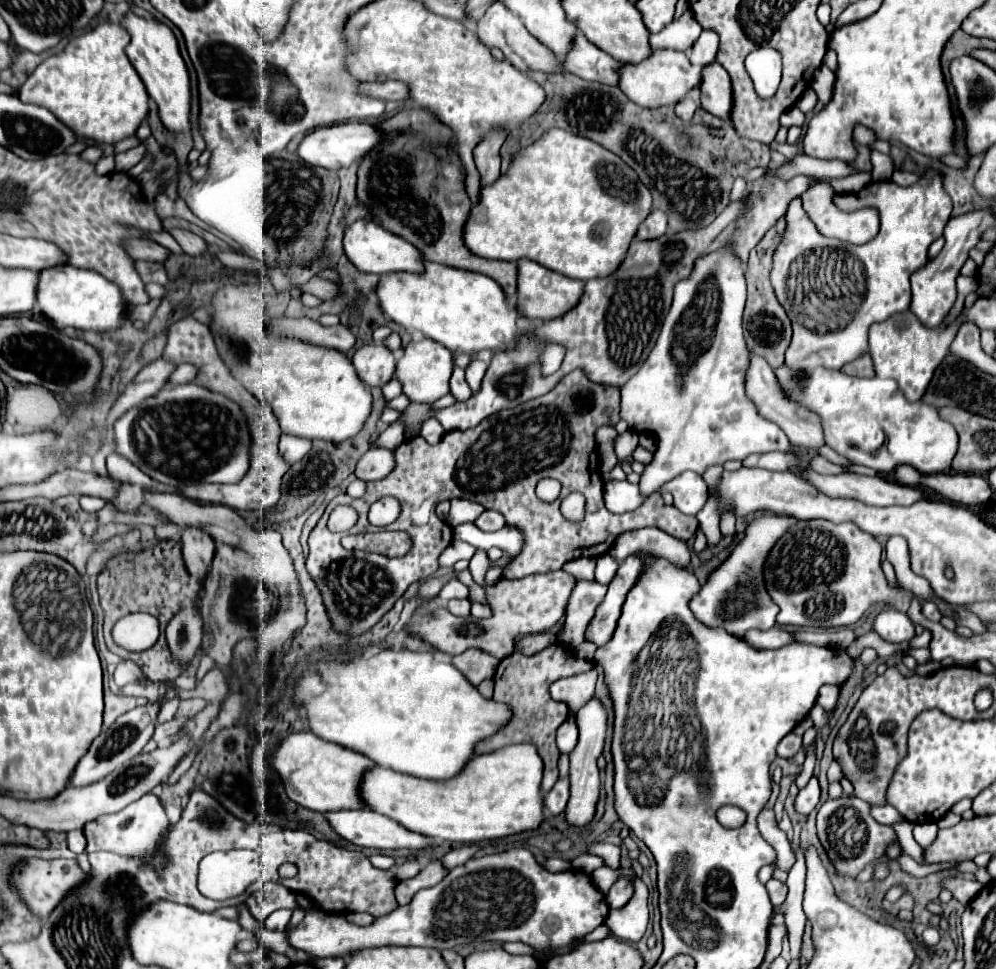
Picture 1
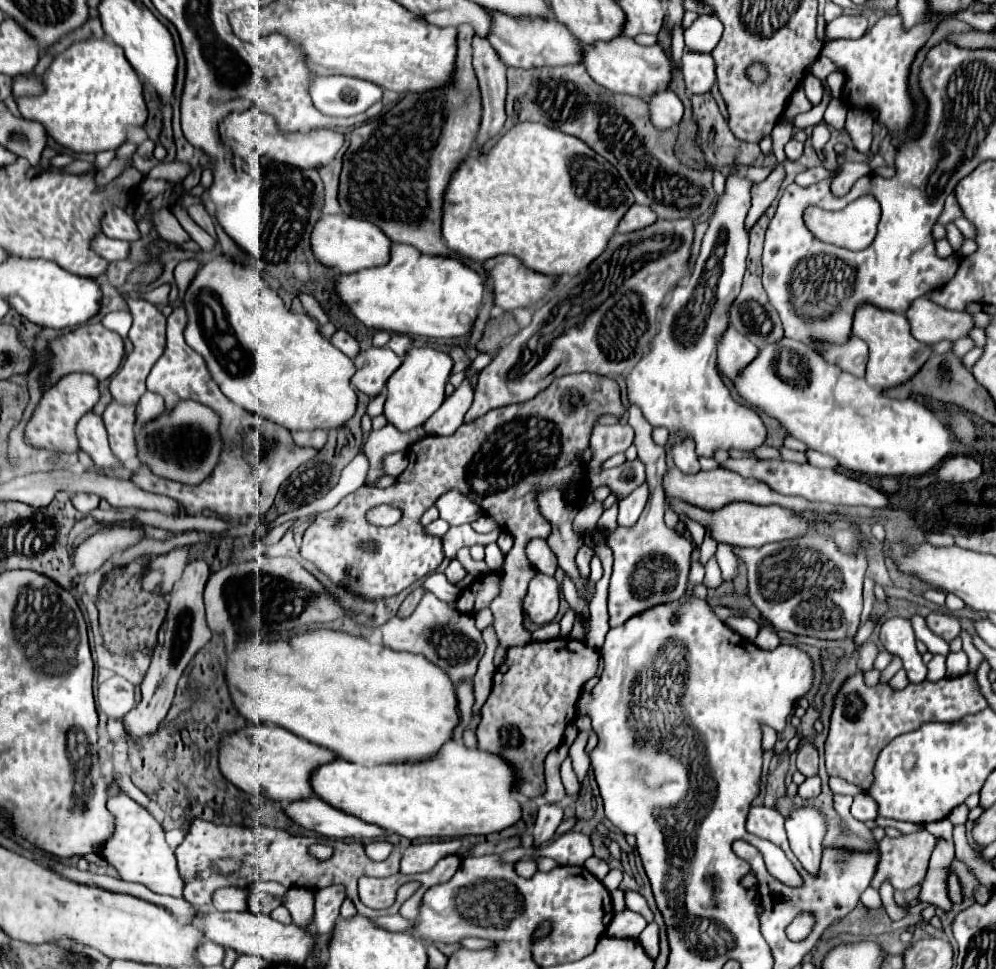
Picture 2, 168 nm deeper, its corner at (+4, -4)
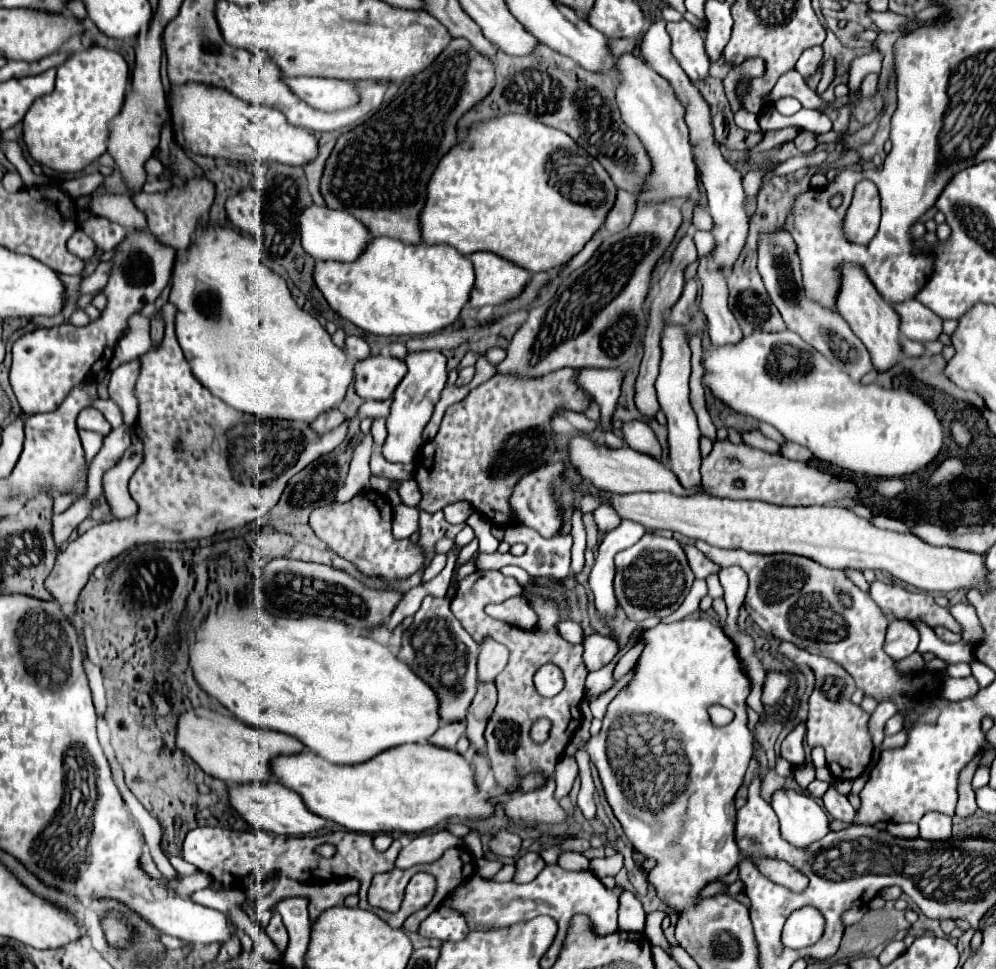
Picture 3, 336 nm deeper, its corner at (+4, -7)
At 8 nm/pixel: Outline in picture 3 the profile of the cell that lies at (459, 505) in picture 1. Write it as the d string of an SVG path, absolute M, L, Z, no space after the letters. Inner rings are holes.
M458 500L458 502L452 502L452 504L448 504L444 510L444 516L446 516L446 520L450 522L450 524L464 524L470 516L472 516L472 512L474 512L474 508L466 502L466 500Z

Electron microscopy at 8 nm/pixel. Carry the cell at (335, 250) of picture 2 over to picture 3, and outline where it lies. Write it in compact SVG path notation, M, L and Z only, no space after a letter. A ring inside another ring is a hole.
M310 206L300 216L300 232L302 232L302 248L316 260L316 262L354 262L362 252L366 250L366 244L370 244L370 232L366 232L366 226L358 224L354 216L342 210L332 208L320 208Z

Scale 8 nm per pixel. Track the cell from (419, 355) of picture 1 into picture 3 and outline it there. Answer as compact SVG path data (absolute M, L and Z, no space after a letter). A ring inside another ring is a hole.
M426 350L426 352L410 352L406 356L408 372L394 390L392 396L392 406L390 414L384 422L384 418L376 418L372 422L372 436L374 444L382 446L382 454L390 462L400 462L400 464L410 464L416 460L424 440L422 440L422 430L428 424L428 420L434 414L434 406L440 400L440 392L446 386L448 370L446 370L446 356L438 350ZM388 426L388 432L386 432ZM388 436L388 438L386 438ZM386 440L386 442L384 442Z

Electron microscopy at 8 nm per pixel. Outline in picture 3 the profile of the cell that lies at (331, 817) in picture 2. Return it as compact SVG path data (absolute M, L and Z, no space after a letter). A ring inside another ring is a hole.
M280 782L242 784L236 788L230 788L230 804L238 810L242 818L246 818L252 826L264 832L274 832L274 834L284 834L284 836L304 836L304 834L312 834L312 832L328 828L328 822L322 816L310 812L304 806L304 800Z

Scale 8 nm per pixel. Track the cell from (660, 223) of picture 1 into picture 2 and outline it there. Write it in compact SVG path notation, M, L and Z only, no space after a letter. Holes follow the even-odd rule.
M634 203L634 205L626 211L626 215L622 217L622 221L618 223L616 231L618 231L618 233L632 233L632 231L642 229L642 227L646 227L646 225L652 225L656 219L658 219L658 217L656 217L656 213L652 213L652 209L646 209L644 205L636 205L636 203Z

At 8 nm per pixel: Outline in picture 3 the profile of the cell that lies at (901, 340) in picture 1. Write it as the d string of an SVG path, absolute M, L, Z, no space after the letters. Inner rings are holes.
M846 264L842 266L842 286L838 294L838 314L850 324L852 332L862 340L868 348L874 370L886 372L902 360L902 344L900 344L900 318L896 310L876 292L874 284L866 278L860 266Z

